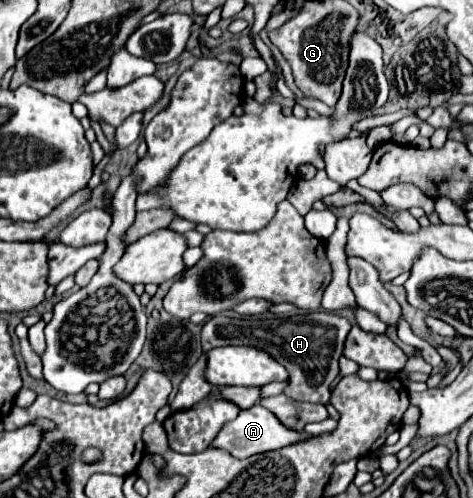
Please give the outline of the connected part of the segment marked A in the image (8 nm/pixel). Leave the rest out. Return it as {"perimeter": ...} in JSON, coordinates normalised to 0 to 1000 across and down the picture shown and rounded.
{"perimeter":[[[537,813],[537,817],[520,821],[520,825],[507,825],[507,833],[499,841],[478,849],[478,857],[469,857],[469,865],[461,865],[461,873],[452,878],[452,890],[444,890],[444,898],[474,902],[495,918],[516,922],[516,918],[533,918],[541,910],[562,910],[562,906],[579,906],[579,902],[617,894],[617,890],[638,886],[647,878],[651,873],[600,857],[567,821],[558,821],[550,813]]]}

